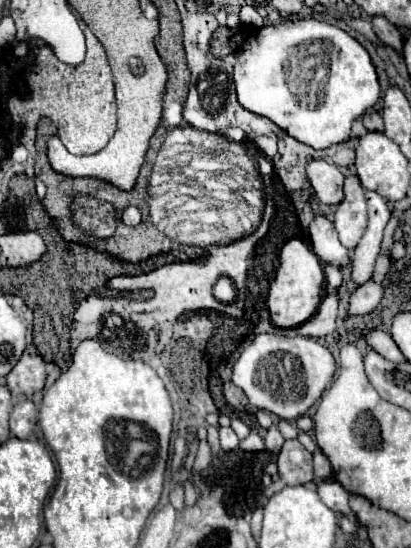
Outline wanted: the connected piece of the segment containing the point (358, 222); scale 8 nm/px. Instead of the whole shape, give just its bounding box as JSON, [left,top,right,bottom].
[334,177,366,249]

